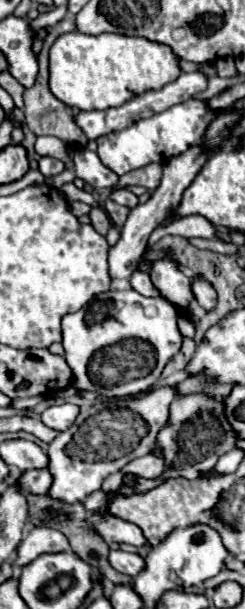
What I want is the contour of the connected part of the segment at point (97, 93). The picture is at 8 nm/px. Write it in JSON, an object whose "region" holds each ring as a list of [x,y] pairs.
{"region":[[[72,31],[60,35],[50,49],[50,91],[78,111],[118,107],[148,89],[160,89],[176,81],[178,75],[180,59],[176,53],[168,45],[152,43],[144,37],[116,33],[84,35]]]}

